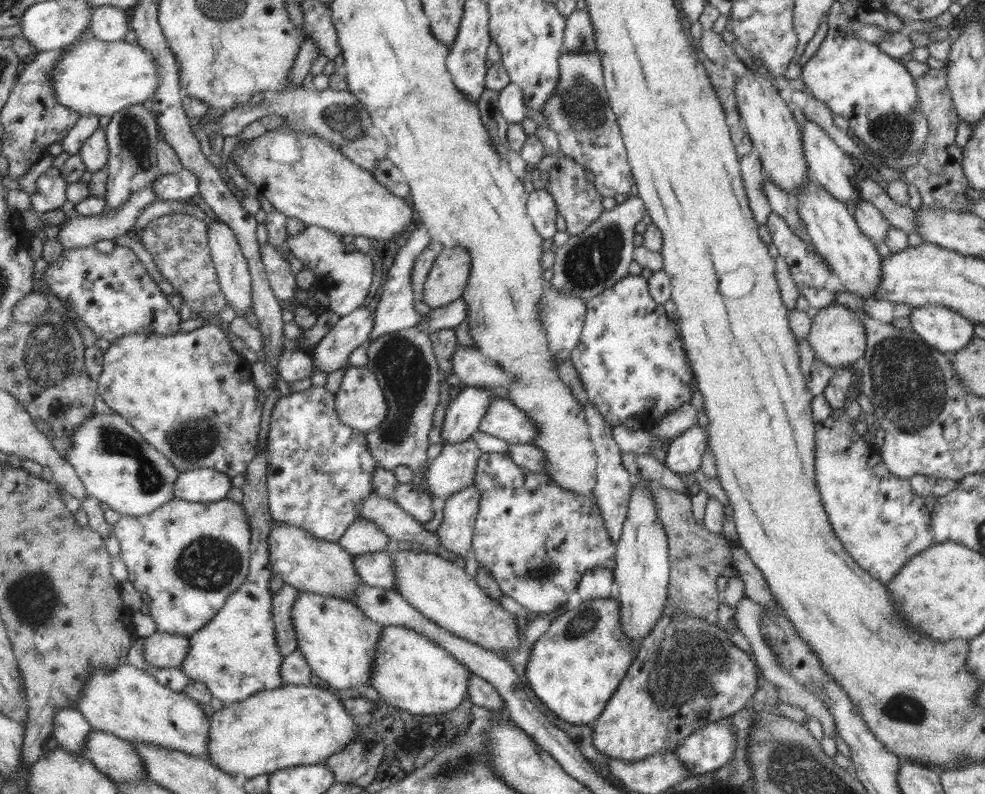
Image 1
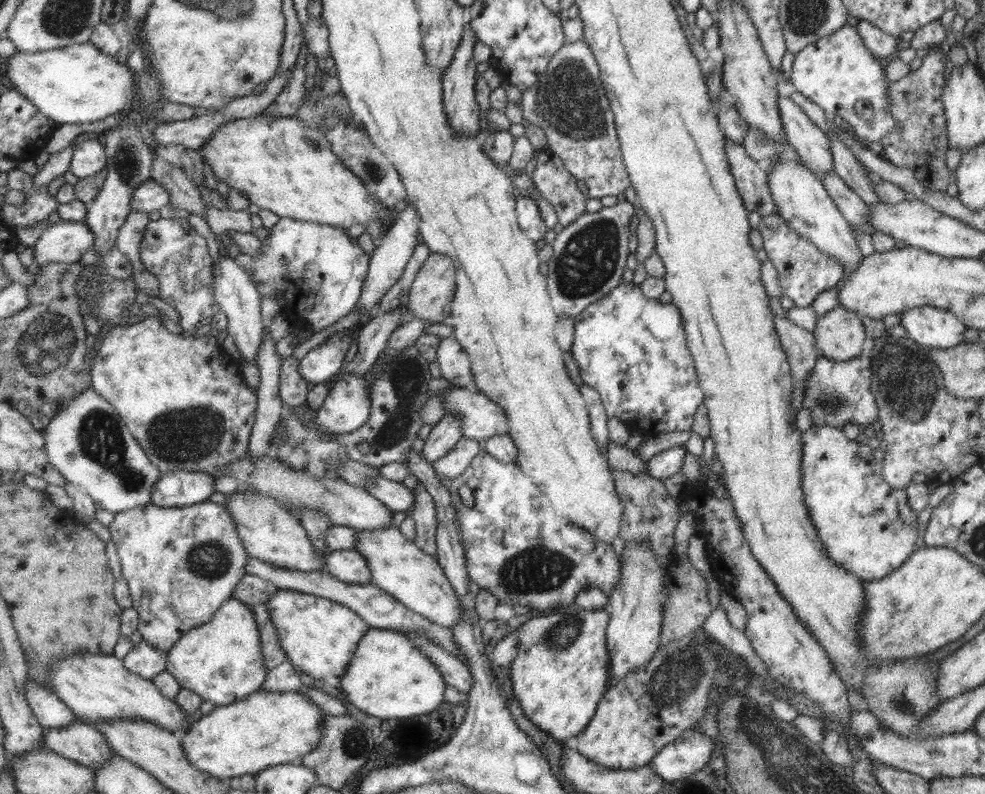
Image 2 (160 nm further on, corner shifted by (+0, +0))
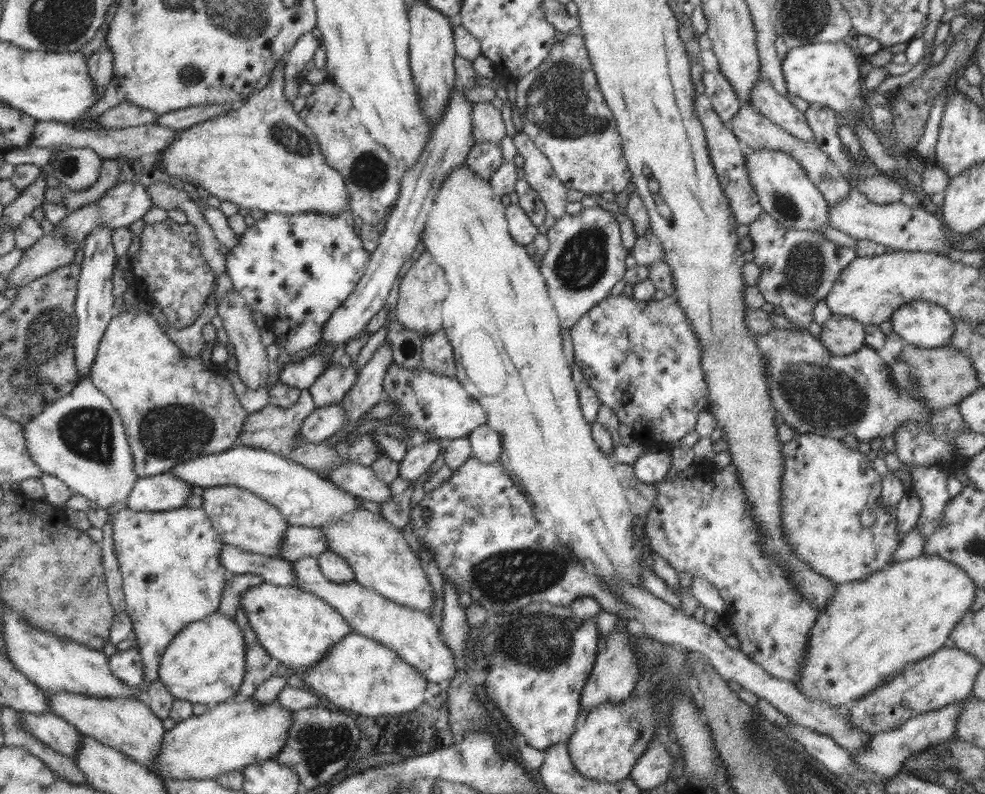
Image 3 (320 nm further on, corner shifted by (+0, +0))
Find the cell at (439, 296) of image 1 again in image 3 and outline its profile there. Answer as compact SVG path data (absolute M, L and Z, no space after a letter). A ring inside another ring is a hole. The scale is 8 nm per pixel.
M423 251L418 260L413 261L410 269L400 281L399 296L396 304L397 321L412 333L422 337L434 334L442 329L443 300L449 293L449 282L444 270L436 264L434 258Z

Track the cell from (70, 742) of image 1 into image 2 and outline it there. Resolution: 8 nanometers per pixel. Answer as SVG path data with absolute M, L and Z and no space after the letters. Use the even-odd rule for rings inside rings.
M25 678L24 694L36 721L42 728L63 728L77 719L74 712L52 691L37 685L34 679Z

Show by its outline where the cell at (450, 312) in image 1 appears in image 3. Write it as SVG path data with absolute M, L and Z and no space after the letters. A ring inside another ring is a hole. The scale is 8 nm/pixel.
M385 340L375 355L359 370L356 382L340 402L347 414L347 424L354 424L380 402L384 392L384 375L392 363L392 349Z

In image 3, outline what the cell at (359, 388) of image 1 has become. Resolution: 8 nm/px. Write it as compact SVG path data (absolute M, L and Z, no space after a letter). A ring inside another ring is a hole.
M341 403L316 407L302 422L297 436L303 442L323 442L347 424Z

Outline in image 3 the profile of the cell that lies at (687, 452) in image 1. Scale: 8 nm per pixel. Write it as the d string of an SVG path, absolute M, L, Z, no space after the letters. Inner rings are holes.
M660 449L644 451L632 465L634 474L640 482L655 484L666 478L672 464L672 451Z

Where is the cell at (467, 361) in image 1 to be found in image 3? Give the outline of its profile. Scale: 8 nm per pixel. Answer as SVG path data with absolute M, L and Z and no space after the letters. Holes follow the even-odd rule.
M441 329L431 335L422 337L423 368L432 373L453 377L455 368L452 345L446 338L445 331Z

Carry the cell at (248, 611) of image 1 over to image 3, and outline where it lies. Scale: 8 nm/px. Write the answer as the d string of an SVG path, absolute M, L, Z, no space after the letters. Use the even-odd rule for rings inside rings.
M213 613L207 618L184 626L162 654L158 669L168 692L175 699L187 700L192 704L229 702L235 699L244 680L246 665L246 642L236 616L229 618Z

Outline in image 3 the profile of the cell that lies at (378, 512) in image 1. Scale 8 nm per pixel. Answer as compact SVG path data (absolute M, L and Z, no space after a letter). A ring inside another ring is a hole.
M244 445L234 446L221 453L199 456L194 460L178 463L169 472L193 486L215 487L230 485L249 490L252 494L276 506L280 514L283 514L288 524L292 526L323 527L334 519L341 519L344 515L349 515L355 510L364 509L360 505L360 498L338 488L331 480L328 480L320 473L294 461L282 458L282 456L273 452L254 449Z

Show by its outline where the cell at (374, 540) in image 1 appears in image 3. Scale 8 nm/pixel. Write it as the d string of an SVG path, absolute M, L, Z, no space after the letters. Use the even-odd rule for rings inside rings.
M292 526L284 533L279 558L294 563L305 556L318 556L327 550L327 538L322 527Z

